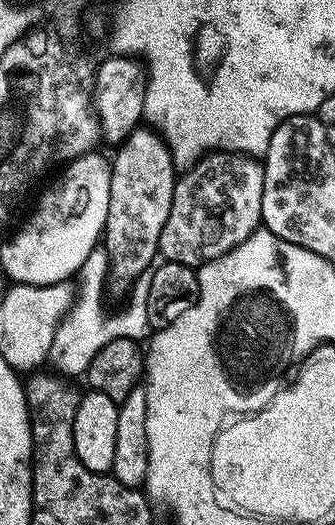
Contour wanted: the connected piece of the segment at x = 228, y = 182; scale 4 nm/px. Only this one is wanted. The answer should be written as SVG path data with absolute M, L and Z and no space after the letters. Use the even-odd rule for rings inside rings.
M210 152L205 157L198 160L198 162L192 163L184 171L185 175L178 177L173 184L173 199L171 200L171 206L167 212L167 220L163 224L163 230L159 236L159 244L157 249L160 257L167 262L178 262L184 266L192 266L194 268L200 268L205 263L212 260L212 258L218 258L223 256L229 250L233 250L238 243L242 242L256 231L261 225L261 210L263 208L263 180L265 179L265 167L256 157L248 154L231 154L228 152Z

